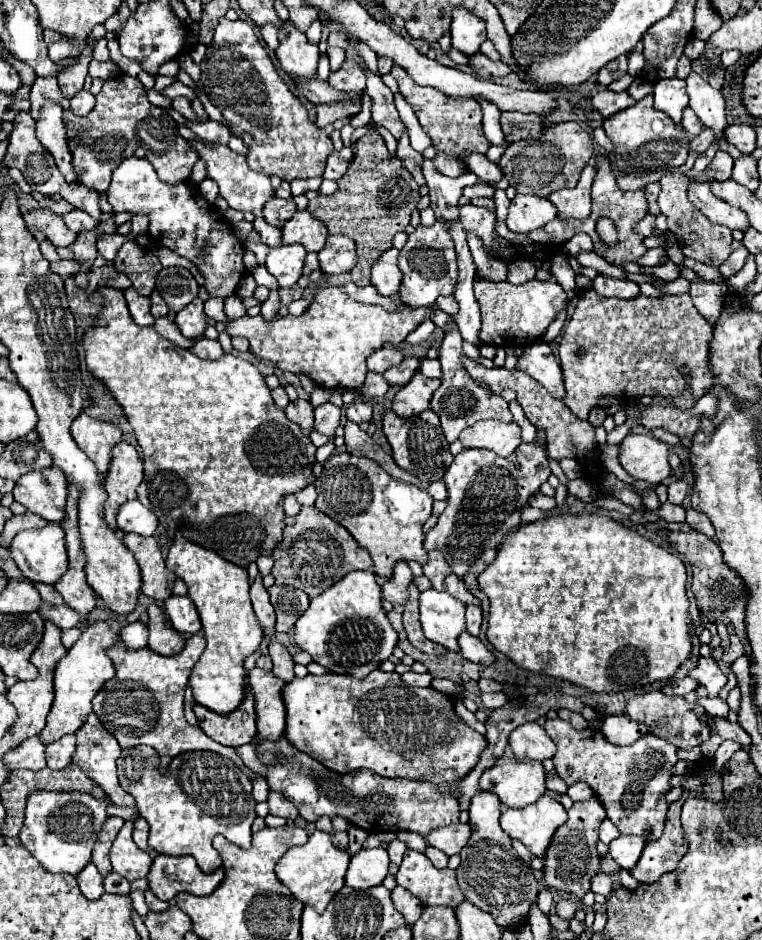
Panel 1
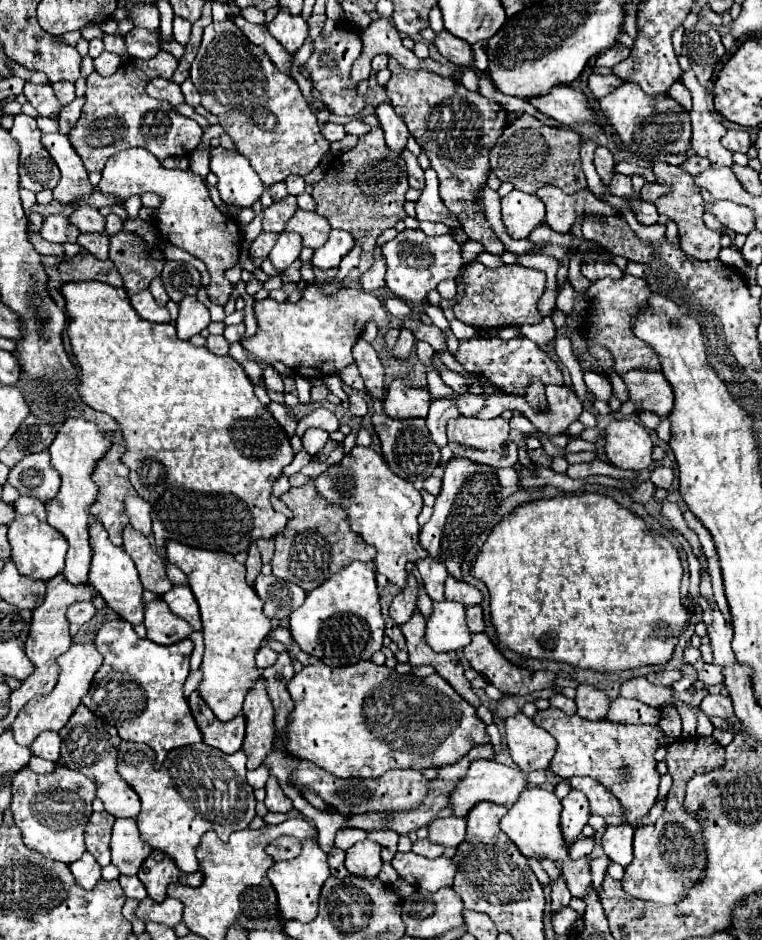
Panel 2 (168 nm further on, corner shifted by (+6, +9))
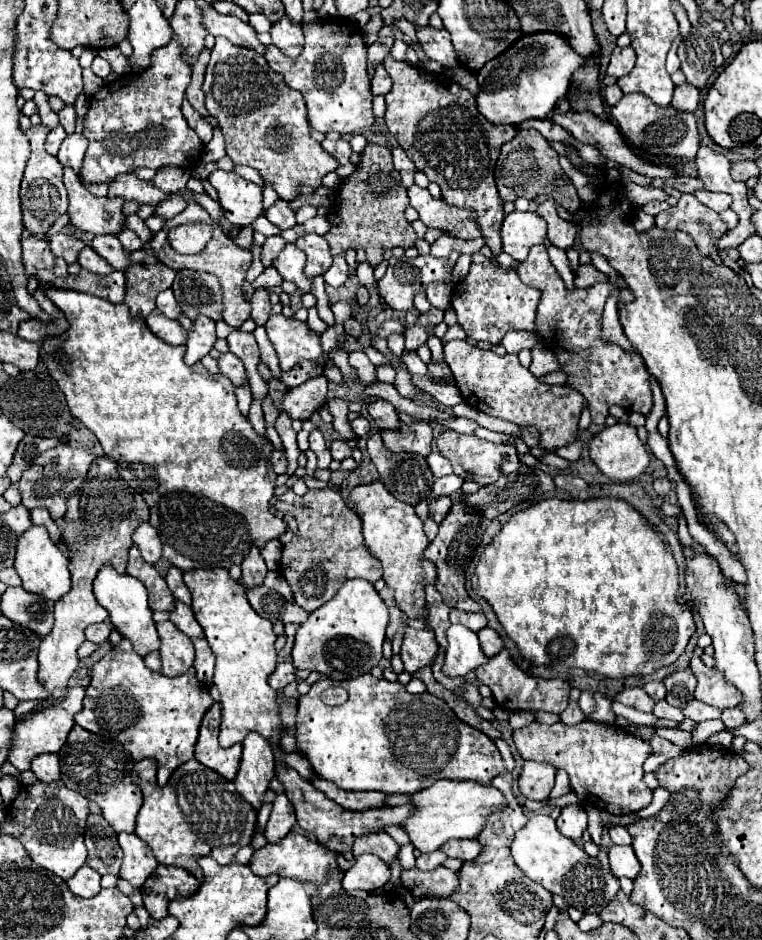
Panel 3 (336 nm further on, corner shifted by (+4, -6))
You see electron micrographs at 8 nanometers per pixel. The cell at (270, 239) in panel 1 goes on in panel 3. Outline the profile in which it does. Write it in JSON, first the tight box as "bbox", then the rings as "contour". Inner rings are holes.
{"bbox":[253,266,283,288],"contour":[[[271,266],[271,268],[265,268],[263,270],[263,274],[253,282],[253,288],[259,288],[259,286],[265,286],[265,288],[275,288],[275,286],[279,286],[283,280],[281,280],[281,276],[275,272],[275,268]]]}

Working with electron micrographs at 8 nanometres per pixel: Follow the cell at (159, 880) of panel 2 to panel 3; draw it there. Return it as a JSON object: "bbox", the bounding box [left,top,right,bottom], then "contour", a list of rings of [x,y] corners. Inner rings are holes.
{"bbox":[141,864,197,920],"contour":[[[159,864],[141,888],[143,906],[147,908],[151,918],[161,920],[167,916],[167,904],[173,898],[189,896],[197,890],[197,886],[197,880],[187,870]]]}

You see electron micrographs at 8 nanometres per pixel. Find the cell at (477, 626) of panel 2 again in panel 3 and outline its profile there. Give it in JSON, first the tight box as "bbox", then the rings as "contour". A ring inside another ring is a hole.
{"bbox":[477,626,503,658],"contour":[[[487,626],[481,632],[477,632],[477,636],[479,636],[481,648],[483,648],[487,658],[493,658],[493,656],[497,656],[497,652],[503,650],[503,640],[501,640],[501,636],[493,628]]]}

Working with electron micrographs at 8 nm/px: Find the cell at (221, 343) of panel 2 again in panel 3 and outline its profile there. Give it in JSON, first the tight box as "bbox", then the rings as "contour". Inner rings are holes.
{"bbox":[219,352,249,386],"contour":[[[231,352],[223,354],[219,358],[219,368],[221,368],[221,374],[227,376],[235,386],[245,386],[249,384],[249,378],[247,378],[247,372],[241,364],[241,360],[237,356],[233,356]]]}

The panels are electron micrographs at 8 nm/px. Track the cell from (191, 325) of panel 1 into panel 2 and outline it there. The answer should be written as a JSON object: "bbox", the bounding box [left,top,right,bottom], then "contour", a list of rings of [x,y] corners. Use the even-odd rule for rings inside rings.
{"bbox":[175,297,209,339],"contour":[[[183,297],[183,301],[179,301],[179,317],[175,321],[179,339],[189,339],[201,333],[209,323],[209,309],[197,297]]]}

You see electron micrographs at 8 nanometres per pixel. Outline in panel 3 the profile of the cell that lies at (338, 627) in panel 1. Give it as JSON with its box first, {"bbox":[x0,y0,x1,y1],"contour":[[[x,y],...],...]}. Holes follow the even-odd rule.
{"bbox":[291,578,387,682],"contour":[[[361,578],[349,580],[339,588],[333,600],[317,608],[301,624],[295,636],[291,662],[295,668],[317,670],[337,682],[367,674],[383,658],[381,644],[385,640],[387,622],[387,606],[373,584]]]}

